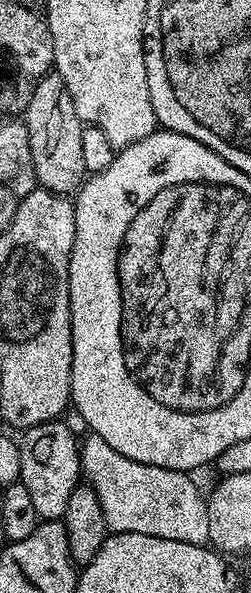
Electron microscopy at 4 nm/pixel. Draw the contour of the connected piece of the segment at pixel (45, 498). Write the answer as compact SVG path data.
M63 421L42 423L26 428L23 439L18 440L21 449L21 473L19 482L29 489L29 497L37 509L40 520L62 520L73 489L81 483L81 464L79 461L80 444L75 443L75 435Z

